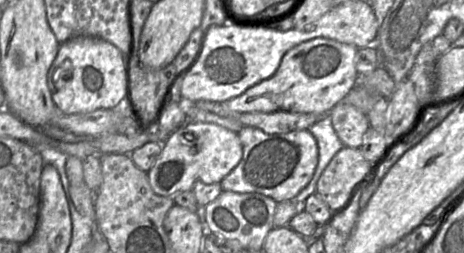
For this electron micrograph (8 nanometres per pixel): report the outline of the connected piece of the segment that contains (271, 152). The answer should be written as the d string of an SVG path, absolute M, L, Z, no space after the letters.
M243 127L238 132L243 156L239 164L220 182L222 191L259 193L277 203L293 200L311 181L318 164L317 141L308 130L268 134L254 127Z

